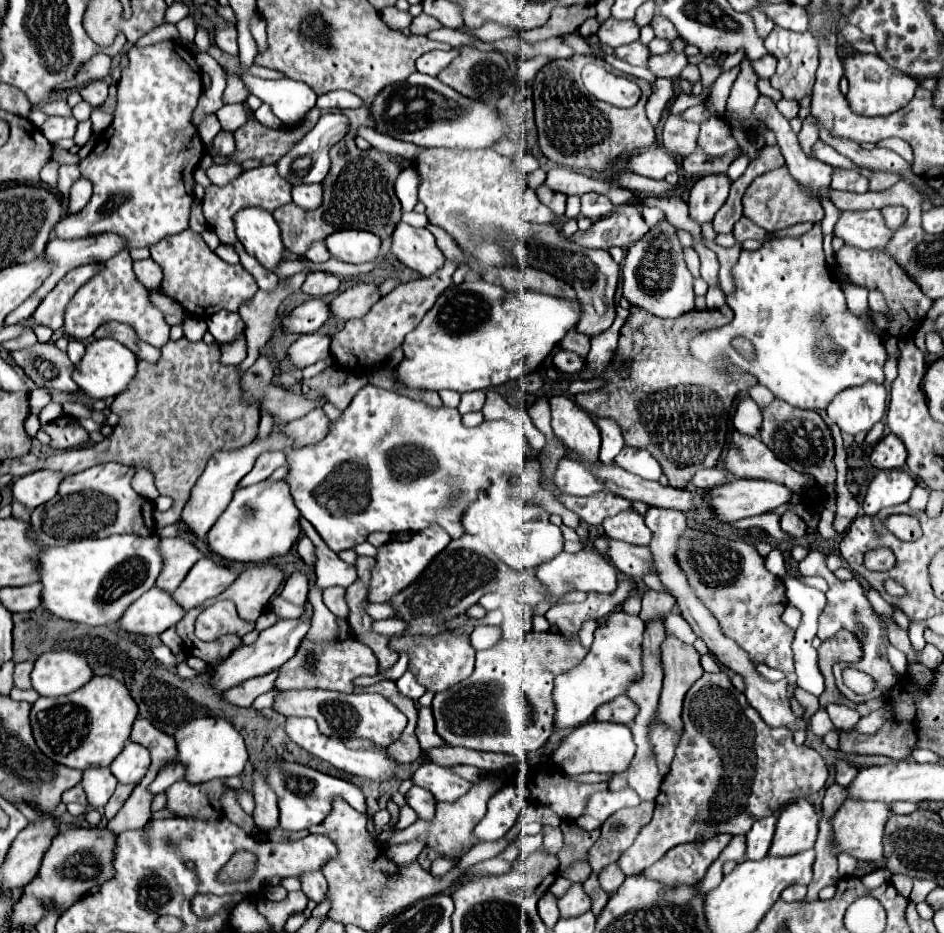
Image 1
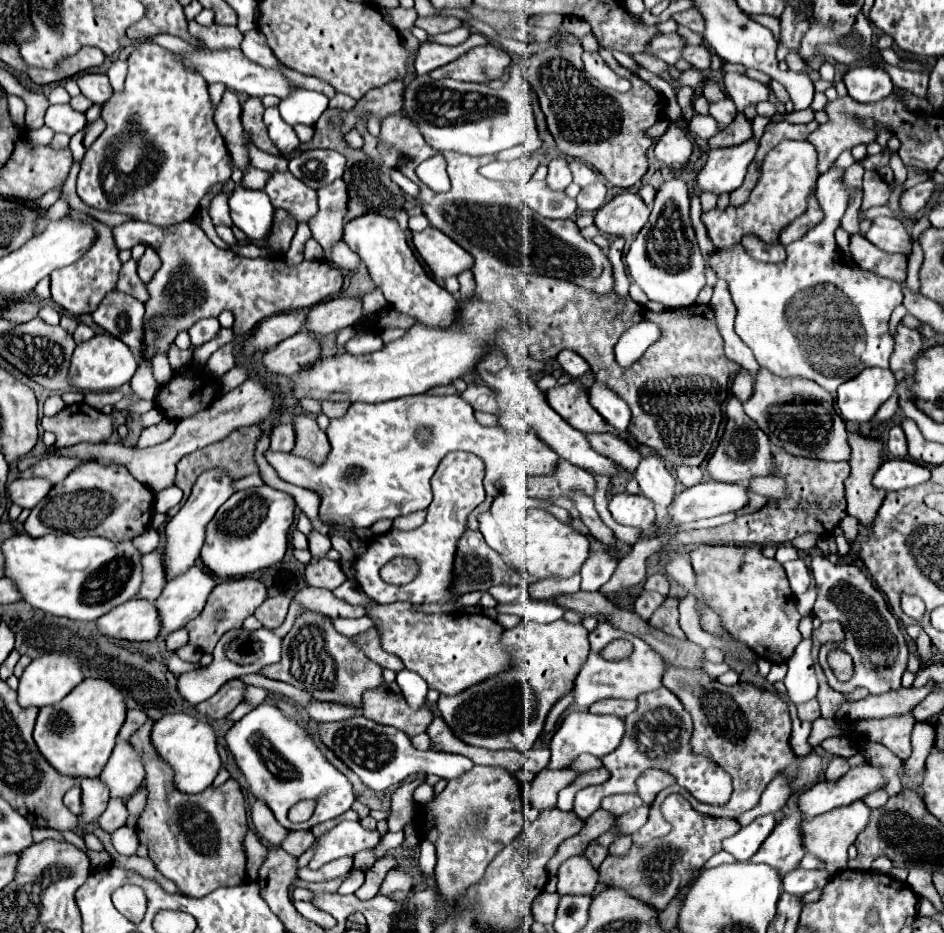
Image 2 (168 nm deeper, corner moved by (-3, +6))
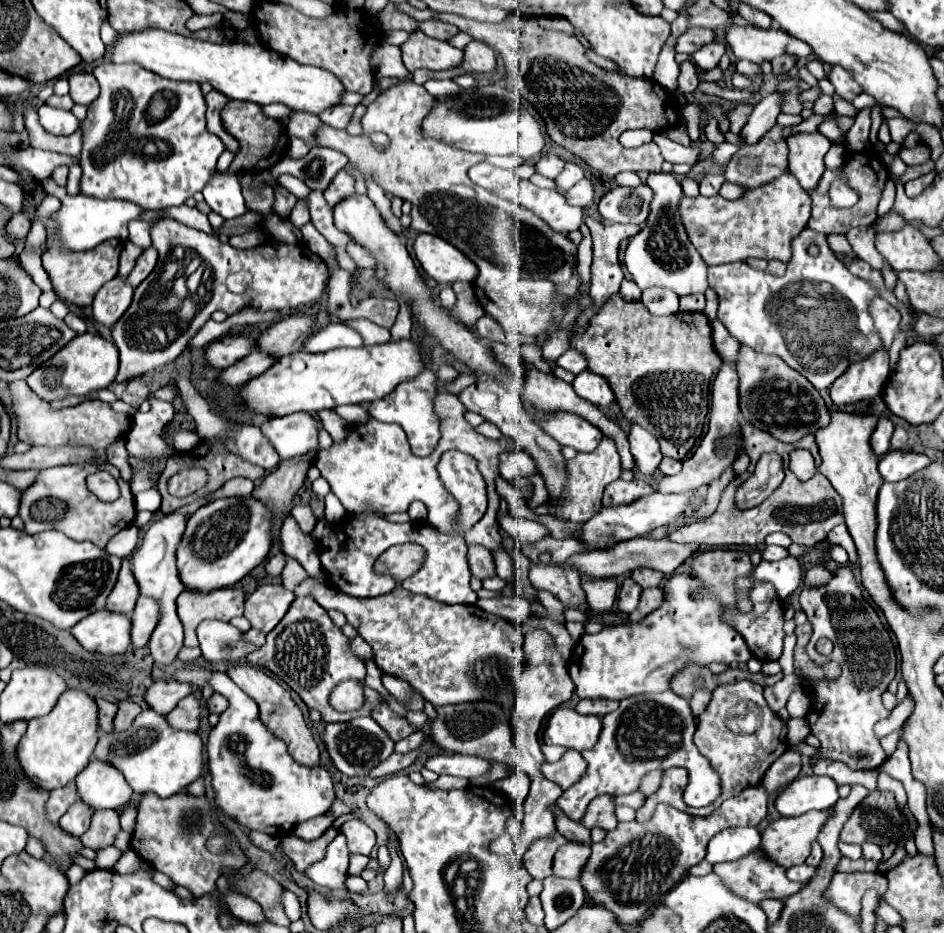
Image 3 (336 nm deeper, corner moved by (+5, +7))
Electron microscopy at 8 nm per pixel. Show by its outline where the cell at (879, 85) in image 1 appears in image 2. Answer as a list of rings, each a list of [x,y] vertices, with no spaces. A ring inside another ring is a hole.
[[[856,66],[846,72],[844,84],[848,94],[862,104],[872,104],[884,100],[892,94],[894,84],[884,68],[878,66]]]

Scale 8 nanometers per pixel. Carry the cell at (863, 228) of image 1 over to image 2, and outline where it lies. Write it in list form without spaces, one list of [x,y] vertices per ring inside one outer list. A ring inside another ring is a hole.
[[[878,216],[872,220],[870,230],[866,232],[866,238],[888,252],[902,252],[902,254],[910,254],[910,238],[908,232],[904,230],[904,226],[892,218],[892,216]]]

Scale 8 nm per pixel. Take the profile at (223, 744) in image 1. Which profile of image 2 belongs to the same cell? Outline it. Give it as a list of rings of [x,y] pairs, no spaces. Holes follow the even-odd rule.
[[[182,712],[164,716],[164,720],[158,720],[152,728],[152,744],[156,746],[156,752],[160,752],[160,756],[164,756],[164,760],[168,760],[168,764],[172,764],[172,768],[176,772],[176,776],[174,776],[176,788],[180,788],[182,792],[188,792],[188,794],[196,794],[196,792],[202,792],[204,788],[208,788],[222,766],[220,754],[218,754],[216,730],[204,718],[188,716]]]

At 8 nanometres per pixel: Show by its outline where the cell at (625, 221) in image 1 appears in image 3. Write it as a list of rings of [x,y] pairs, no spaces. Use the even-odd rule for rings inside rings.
[[[648,185],[640,187],[614,187],[608,191],[600,203],[598,211],[608,223],[636,223],[642,225],[648,219],[648,209],[652,201],[652,189]]]

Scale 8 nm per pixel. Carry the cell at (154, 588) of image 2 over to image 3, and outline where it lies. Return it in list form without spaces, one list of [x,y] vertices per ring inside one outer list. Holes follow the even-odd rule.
[[[124,559],[122,567],[120,567],[120,573],[118,573],[118,579],[116,579],[116,585],[106,599],[106,609],[114,611],[114,613],[128,615],[128,613],[132,613],[132,607],[134,607],[136,599],[138,599],[136,583],[132,579],[128,559]]]

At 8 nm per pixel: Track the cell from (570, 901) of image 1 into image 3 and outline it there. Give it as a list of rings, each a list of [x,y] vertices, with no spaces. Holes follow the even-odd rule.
[[[566,841],[554,855],[554,875],[580,879],[580,871],[590,857],[590,843]]]

